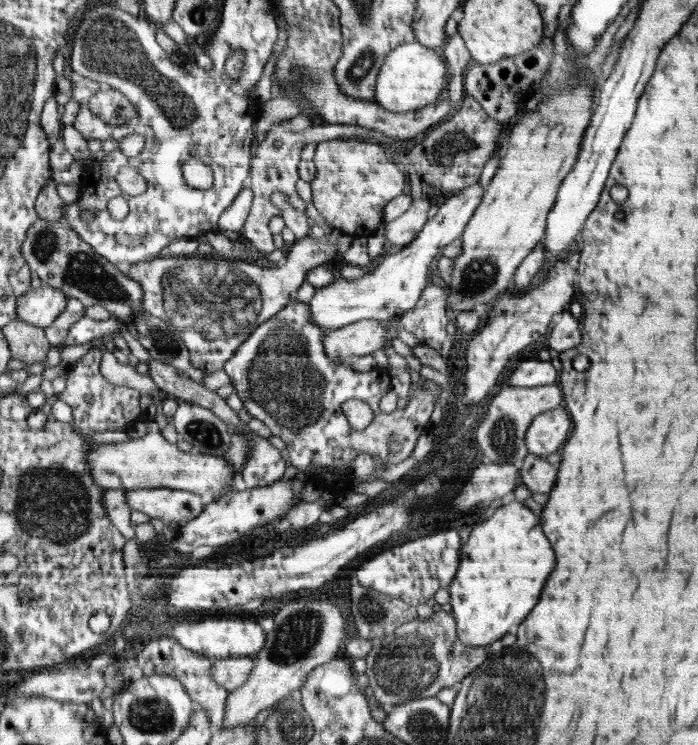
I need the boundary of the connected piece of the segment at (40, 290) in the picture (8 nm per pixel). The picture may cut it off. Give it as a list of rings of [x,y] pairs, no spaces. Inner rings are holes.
[[[42,282],[36,290],[29,290],[19,297],[16,318],[32,326],[48,328],[66,307],[67,299],[62,290]]]

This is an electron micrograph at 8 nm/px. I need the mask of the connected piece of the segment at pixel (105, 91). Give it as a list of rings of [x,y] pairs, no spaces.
[[[101,85],[86,105],[106,125],[122,126],[138,116],[132,101],[122,91],[110,86]]]

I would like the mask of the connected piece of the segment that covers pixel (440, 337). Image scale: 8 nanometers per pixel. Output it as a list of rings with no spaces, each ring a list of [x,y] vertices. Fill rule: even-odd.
[[[426,285],[416,306],[400,317],[400,324],[404,330],[412,332],[420,345],[430,346],[436,352],[440,352],[440,356],[445,360],[451,348],[451,337],[446,332],[446,292],[448,290],[444,290],[442,285]]]

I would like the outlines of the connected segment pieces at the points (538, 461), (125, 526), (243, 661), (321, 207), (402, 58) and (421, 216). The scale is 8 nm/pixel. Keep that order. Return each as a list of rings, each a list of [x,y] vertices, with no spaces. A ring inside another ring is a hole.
[[[536,455],[526,456],[519,475],[531,493],[549,494],[558,481],[558,470],[546,458]]]
[[[108,489],[102,493],[100,502],[106,508],[106,514],[110,522],[122,533],[122,535],[134,538],[135,529],[130,526],[131,510],[126,502],[126,489]]]
[[[252,658],[215,659],[212,660],[212,678],[232,692],[246,682],[254,665],[256,659]]]
[[[361,138],[322,141],[317,144],[313,161],[316,165],[315,178],[311,182],[314,206],[327,224],[354,238],[369,237],[376,232],[383,224],[383,213],[388,204],[399,197],[406,188],[404,174],[396,168],[396,164],[388,162],[388,156],[380,143],[370,143]]]
[[[420,42],[404,43],[388,53],[375,82],[373,101],[393,113],[417,111],[438,101],[438,94],[444,88],[446,64],[442,52],[436,48],[426,48]]]
[[[426,199],[412,200],[410,207],[402,216],[385,224],[386,250],[390,253],[396,252],[410,244],[428,221],[430,203]]]

